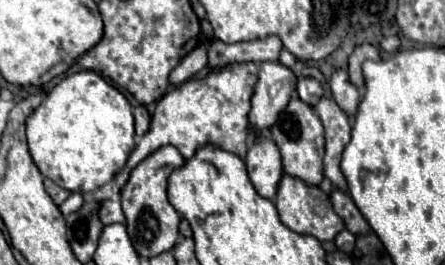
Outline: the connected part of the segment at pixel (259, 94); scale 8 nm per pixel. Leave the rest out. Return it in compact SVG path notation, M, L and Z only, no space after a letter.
M261 62L259 68L259 82L255 86L251 102L253 108L249 114L249 122L257 130L271 128L275 124L297 84L297 76L279 62Z

